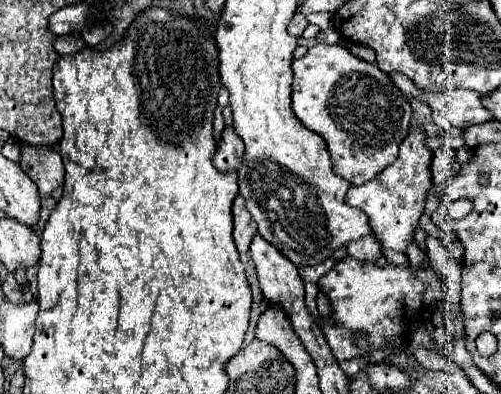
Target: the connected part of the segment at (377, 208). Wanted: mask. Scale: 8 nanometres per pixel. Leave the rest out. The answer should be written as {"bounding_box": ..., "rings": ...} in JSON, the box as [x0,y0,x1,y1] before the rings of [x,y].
{"bounding_box":[346,127,432,253],"rings":[[[412,127],[408,137],[400,143],[400,155],[392,165],[388,165],[372,181],[348,189],[346,203],[362,209],[368,215],[370,227],[384,249],[406,253],[406,245],[414,239],[418,219],[424,213],[426,195],[432,187],[430,161],[432,149],[426,145],[426,133],[418,127]]]}

